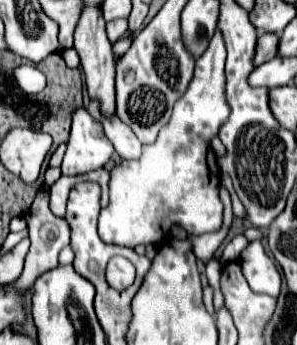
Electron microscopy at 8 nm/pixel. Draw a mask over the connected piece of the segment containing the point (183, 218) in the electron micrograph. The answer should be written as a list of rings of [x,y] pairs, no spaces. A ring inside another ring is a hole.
[[[219,31],[213,35],[209,49],[195,63],[195,77],[187,89],[187,93],[175,101],[171,121],[161,129],[159,137],[151,145],[143,145],[143,153],[135,161],[121,159],[111,169],[109,179],[109,205],[101,209],[99,215],[99,237],[105,243],[137,247],[137,245],[163,245],[169,239],[171,227],[179,225],[189,235],[203,235],[209,231],[217,231],[223,221],[223,203],[219,199],[219,165],[217,157],[211,149],[211,139],[217,137],[221,125],[229,117],[229,105],[225,99],[225,45]]]

